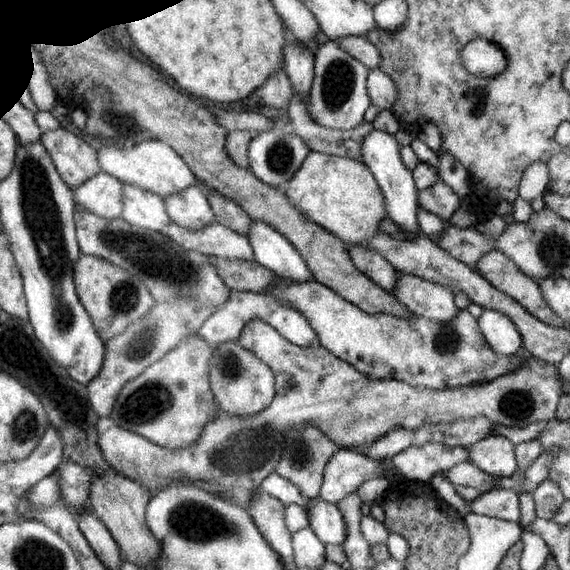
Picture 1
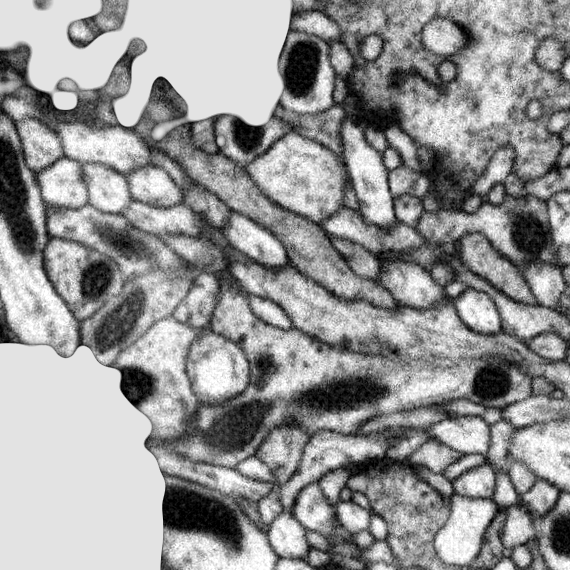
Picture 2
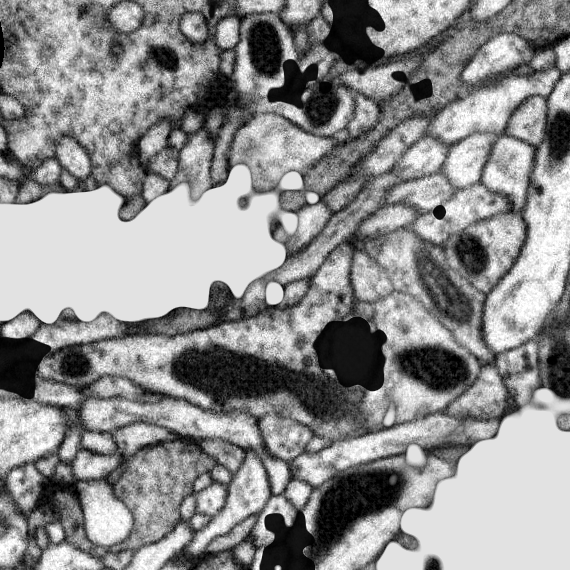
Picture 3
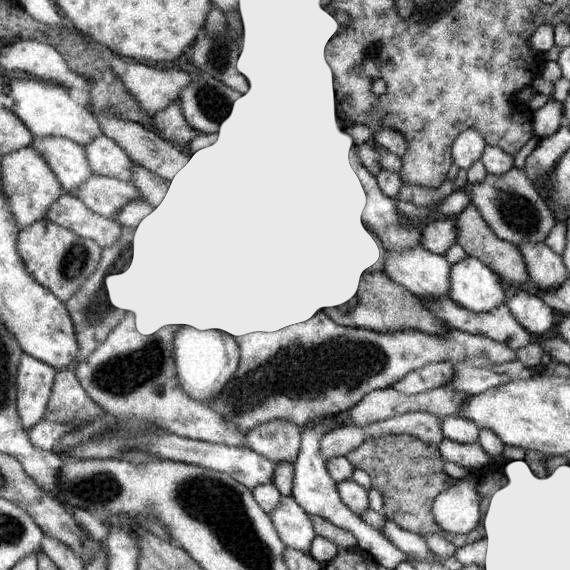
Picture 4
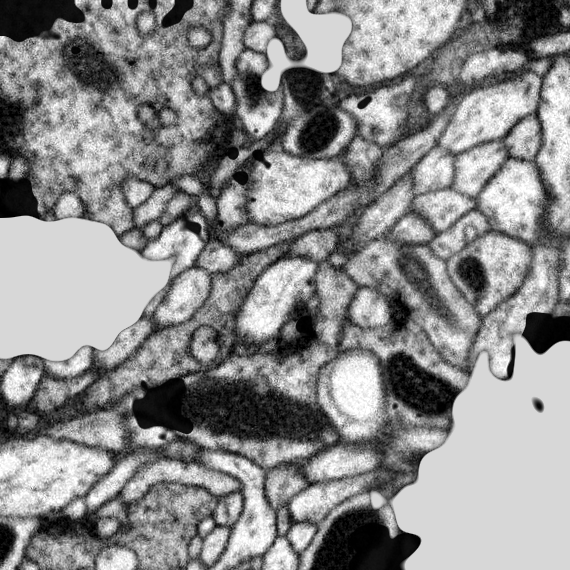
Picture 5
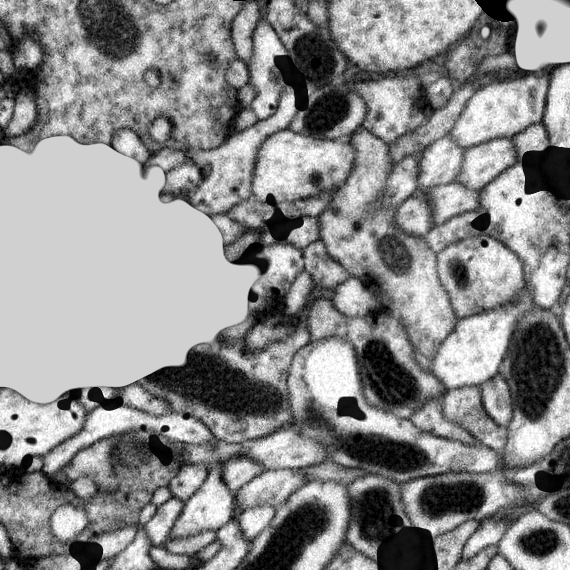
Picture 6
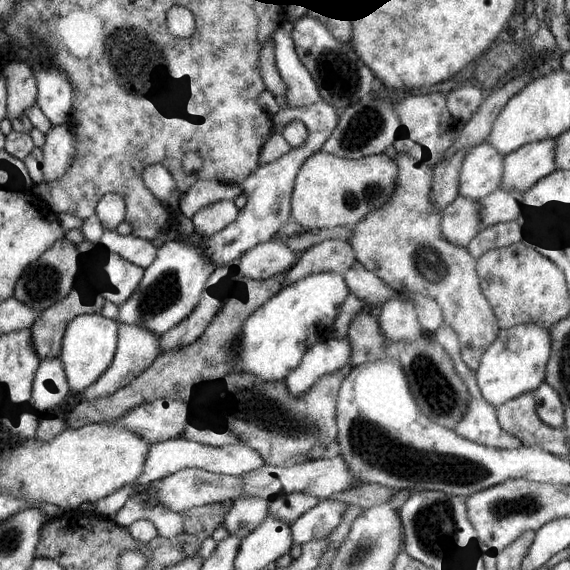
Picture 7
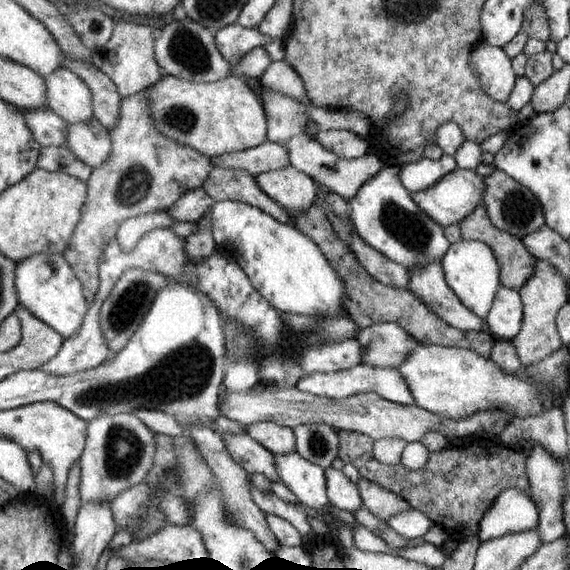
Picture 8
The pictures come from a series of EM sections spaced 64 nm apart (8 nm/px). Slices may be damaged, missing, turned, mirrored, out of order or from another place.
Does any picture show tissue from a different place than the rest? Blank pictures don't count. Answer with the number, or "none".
none

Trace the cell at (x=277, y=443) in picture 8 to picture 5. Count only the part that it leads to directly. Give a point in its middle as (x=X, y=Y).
(x=282, y=484)

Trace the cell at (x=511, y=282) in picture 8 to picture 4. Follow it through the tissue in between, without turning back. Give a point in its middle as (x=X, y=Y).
(x=475, y=237)

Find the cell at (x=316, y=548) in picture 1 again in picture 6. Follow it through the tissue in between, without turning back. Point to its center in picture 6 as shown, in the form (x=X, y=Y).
(x=234, y=548)

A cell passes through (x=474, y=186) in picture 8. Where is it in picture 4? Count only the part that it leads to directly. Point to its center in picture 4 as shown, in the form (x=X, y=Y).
(x=438, y=237)

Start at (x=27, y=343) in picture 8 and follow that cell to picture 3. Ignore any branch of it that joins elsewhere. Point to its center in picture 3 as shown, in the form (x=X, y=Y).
(x=488, y=397)

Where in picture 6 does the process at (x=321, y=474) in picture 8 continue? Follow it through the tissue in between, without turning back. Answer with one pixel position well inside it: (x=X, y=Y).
(x=209, y=508)

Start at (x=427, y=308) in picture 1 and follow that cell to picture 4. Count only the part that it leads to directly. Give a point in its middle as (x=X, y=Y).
(x=427, y=275)

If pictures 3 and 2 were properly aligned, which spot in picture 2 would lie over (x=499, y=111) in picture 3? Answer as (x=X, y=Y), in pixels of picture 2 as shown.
(x=64, y=135)

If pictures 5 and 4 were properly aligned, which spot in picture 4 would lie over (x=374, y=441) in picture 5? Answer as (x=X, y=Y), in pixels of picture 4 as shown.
(x=187, y=415)

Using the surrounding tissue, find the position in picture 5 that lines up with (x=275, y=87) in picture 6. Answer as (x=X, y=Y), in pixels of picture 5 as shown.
(x=270, y=109)

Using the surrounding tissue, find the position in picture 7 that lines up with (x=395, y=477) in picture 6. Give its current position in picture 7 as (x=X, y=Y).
(x=452, y=493)

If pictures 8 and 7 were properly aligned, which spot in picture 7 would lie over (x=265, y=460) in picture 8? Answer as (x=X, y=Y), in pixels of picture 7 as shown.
(x=295, y=533)

